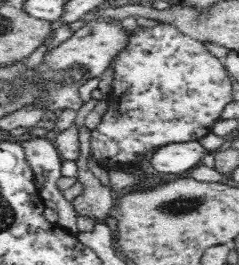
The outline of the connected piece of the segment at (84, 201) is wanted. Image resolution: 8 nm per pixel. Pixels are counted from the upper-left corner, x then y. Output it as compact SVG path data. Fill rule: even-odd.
M85 125L78 132L80 155L76 163L78 167L78 181L83 185L83 191L73 198L75 211L79 216L92 218L96 223L106 224L109 212L114 206L114 193L109 187L103 186L87 168L87 158L90 151L91 130Z

